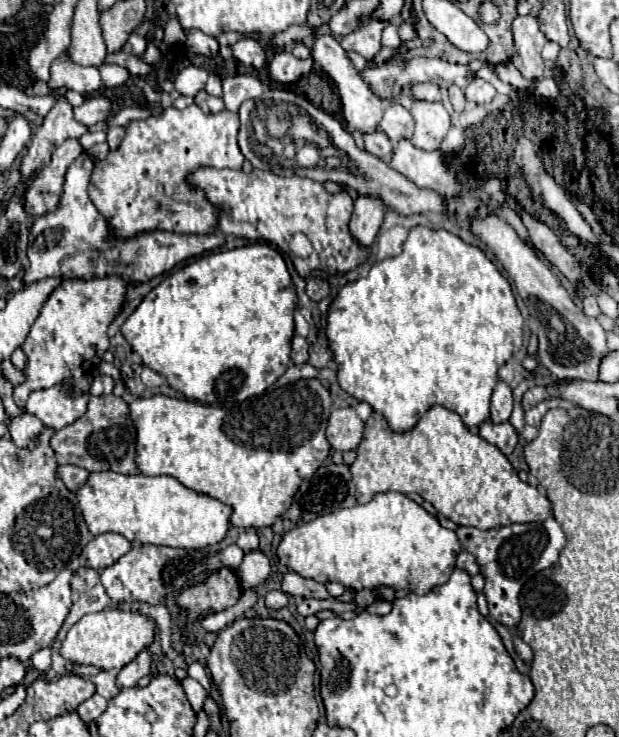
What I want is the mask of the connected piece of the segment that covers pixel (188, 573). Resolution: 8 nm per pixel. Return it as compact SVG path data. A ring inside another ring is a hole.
M134 544L128 554L124 554L114 564L106 566L100 574L102 584L108 592L108 596L116 602L122 600L144 600L148 604L160 604L166 596L166 584L164 582L176 582L176 592L182 592L182 588L188 588L192 584L204 582L210 574L220 572L222 568L236 570L242 562L242 548L236 544L226 546L224 550L218 550L214 554L208 554L204 550L184 550L184 548L166 548L166 546L154 546L154 544Z

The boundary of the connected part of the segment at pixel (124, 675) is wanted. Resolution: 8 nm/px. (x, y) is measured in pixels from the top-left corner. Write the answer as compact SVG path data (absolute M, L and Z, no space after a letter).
M142 650L132 662L128 662L116 676L116 686L122 690L122 688L132 688L138 684L138 680L146 674L150 674L150 654L146 650Z

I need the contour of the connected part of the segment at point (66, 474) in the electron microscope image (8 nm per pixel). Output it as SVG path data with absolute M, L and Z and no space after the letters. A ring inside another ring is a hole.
M60 466L58 472L60 472L60 478L64 480L64 484L72 492L76 492L78 488L82 488L86 484L88 476L90 476L90 472L84 470L84 468L80 468L80 466Z

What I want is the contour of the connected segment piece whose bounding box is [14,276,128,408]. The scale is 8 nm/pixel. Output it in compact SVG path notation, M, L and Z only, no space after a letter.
M106 276L94 280L62 282L50 292L22 346L28 356L28 366L24 370L28 380L14 388L14 400L18 408L26 406L30 392L50 388L62 382L66 376L84 376L90 368L96 368L102 362L104 352L110 348L106 330L120 312L126 290L128 284L120 276Z

